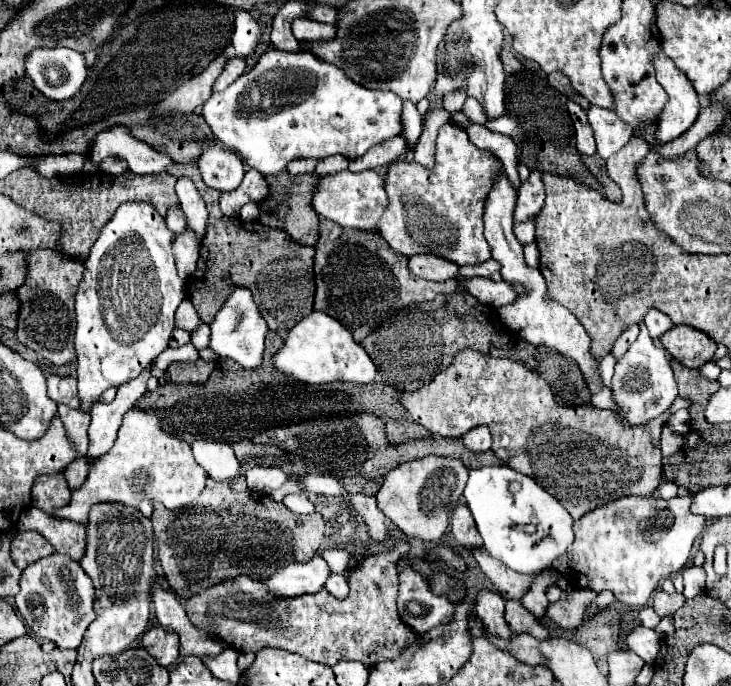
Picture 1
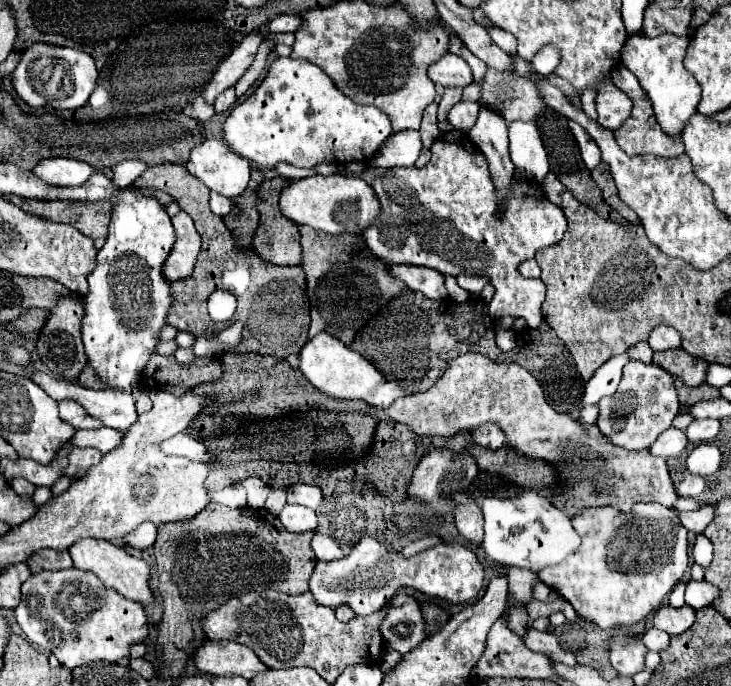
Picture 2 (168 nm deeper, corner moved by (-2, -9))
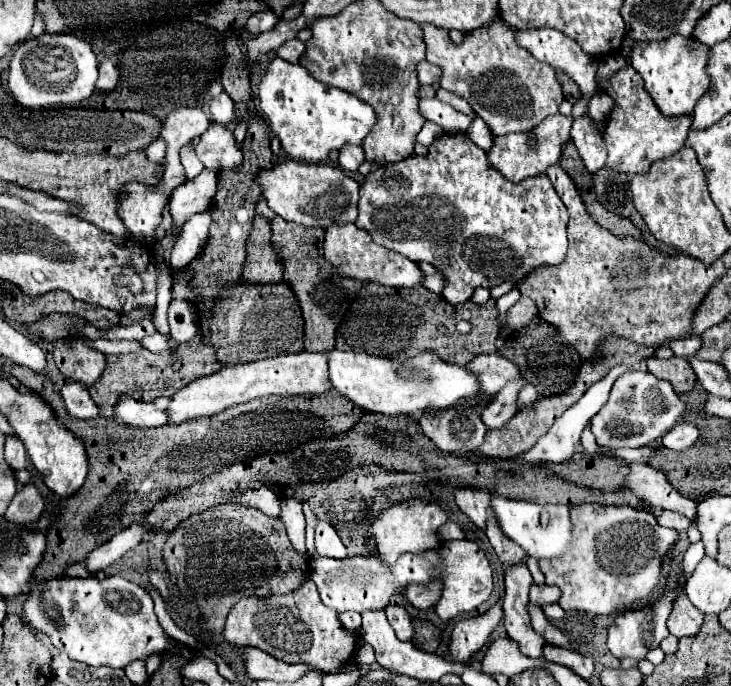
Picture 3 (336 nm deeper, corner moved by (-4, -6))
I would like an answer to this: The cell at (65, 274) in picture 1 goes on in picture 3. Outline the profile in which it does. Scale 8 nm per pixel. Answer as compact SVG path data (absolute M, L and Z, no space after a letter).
M76 340L72 346L60 342L54 348L54 362L66 378L82 382L88 388L96 384L96 380L102 376L106 368L104 354L88 348L82 340Z

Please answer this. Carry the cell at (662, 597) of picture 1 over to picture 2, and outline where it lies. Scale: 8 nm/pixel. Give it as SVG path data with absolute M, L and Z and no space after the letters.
M664 605L654 613L654 627L666 631L668 635L684 633L692 623L694 623L694 609L690 609L688 605L682 605L678 609Z

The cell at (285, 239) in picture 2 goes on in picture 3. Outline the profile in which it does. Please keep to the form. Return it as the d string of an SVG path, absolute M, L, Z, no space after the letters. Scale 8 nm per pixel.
M256 216L252 222L252 232L246 240L246 262L244 262L244 272L242 272L242 282L246 284L276 284L282 280L282 264L278 262L278 254L274 252L270 244L270 222L262 216Z

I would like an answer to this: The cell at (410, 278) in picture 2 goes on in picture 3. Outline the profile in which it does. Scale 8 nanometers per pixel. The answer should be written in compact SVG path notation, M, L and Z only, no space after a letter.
M332 224L326 228L324 258L338 270L340 276L362 280L362 282L376 282L382 286L392 286L392 288L412 288L412 286L418 286L420 280L424 278L416 262L376 244L368 236L368 232L356 228L354 224Z

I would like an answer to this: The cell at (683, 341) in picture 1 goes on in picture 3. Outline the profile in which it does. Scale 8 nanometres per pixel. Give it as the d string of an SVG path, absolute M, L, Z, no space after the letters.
M678 356L670 360L650 358L646 364L648 364L648 372L652 372L660 380L668 380L674 386L676 394L686 394L696 386L696 374L690 368L688 360L684 358L678 358Z

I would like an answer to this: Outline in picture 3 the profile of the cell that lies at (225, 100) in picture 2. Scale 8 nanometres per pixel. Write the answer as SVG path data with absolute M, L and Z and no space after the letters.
M226 92L210 100L210 114L212 114L212 122L226 124L226 126L234 122L234 102L228 98Z

